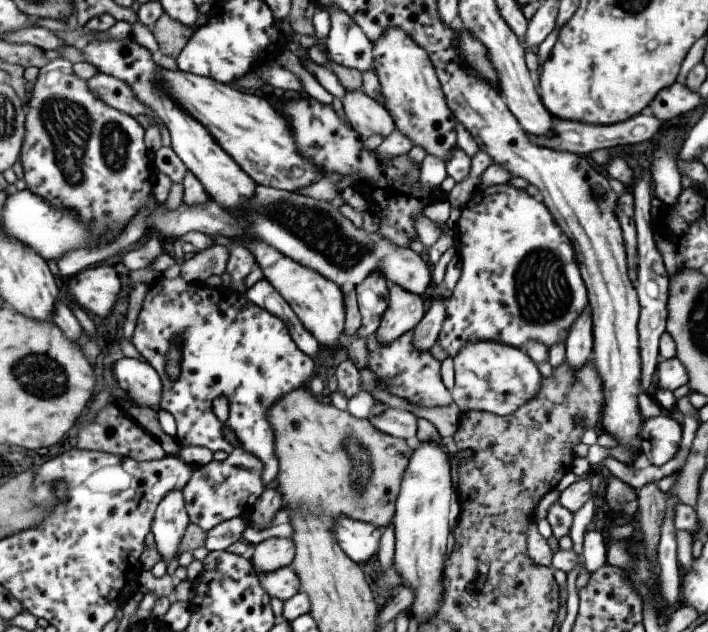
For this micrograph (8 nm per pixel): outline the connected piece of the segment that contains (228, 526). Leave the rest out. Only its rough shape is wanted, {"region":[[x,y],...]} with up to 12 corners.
{"region":[[245,516],[220,522],[206,533],[205,547],[223,551],[243,540]]}

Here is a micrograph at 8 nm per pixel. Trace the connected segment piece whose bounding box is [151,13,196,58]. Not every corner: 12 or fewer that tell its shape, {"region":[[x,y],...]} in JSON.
{"region":[[162,13],[151,30],[159,52],[176,58],[196,30]]}

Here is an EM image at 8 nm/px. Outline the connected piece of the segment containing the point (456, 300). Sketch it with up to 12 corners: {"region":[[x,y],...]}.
{"region":[[510,183],[460,208],[438,338],[564,342],[589,300],[570,239]]}

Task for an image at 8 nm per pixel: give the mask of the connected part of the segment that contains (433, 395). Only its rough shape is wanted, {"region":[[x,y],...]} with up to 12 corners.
{"region":[[412,331],[372,349],[378,390],[412,406],[445,407],[441,362]]}

